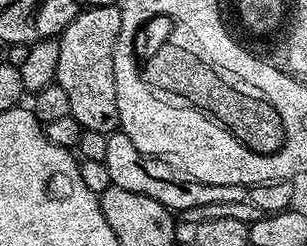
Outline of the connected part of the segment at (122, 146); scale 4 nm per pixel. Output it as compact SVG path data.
M121 130L110 133L107 141L109 146L105 150L103 164L109 170L112 184L121 186L121 190L133 190L133 194L145 194L149 198L157 198L157 202L171 209L172 213L181 214L193 206L209 206L248 199L248 189L241 186L213 186L190 178L175 180L167 169L169 164L166 159L141 154L141 150L137 150L137 146L133 146L133 142L129 142L129 138Z

